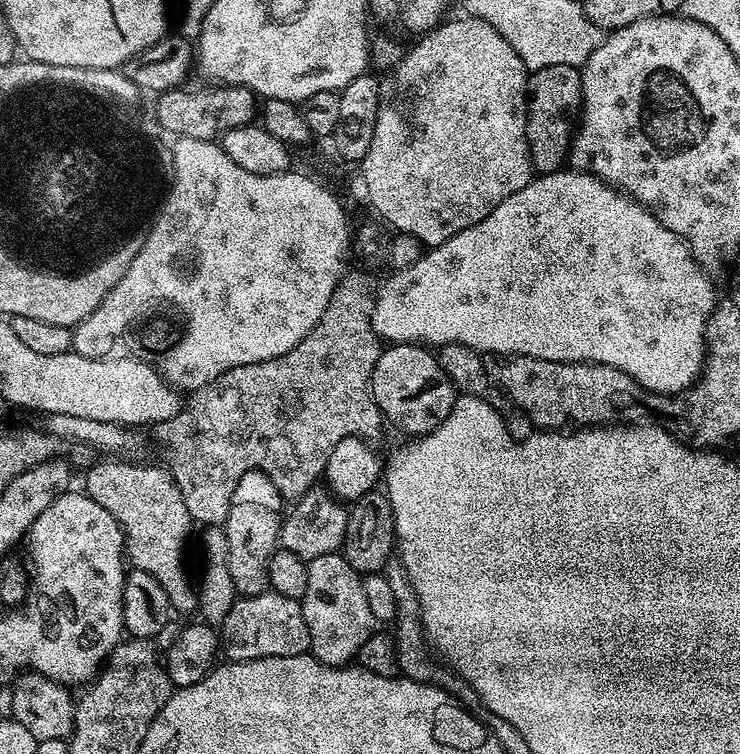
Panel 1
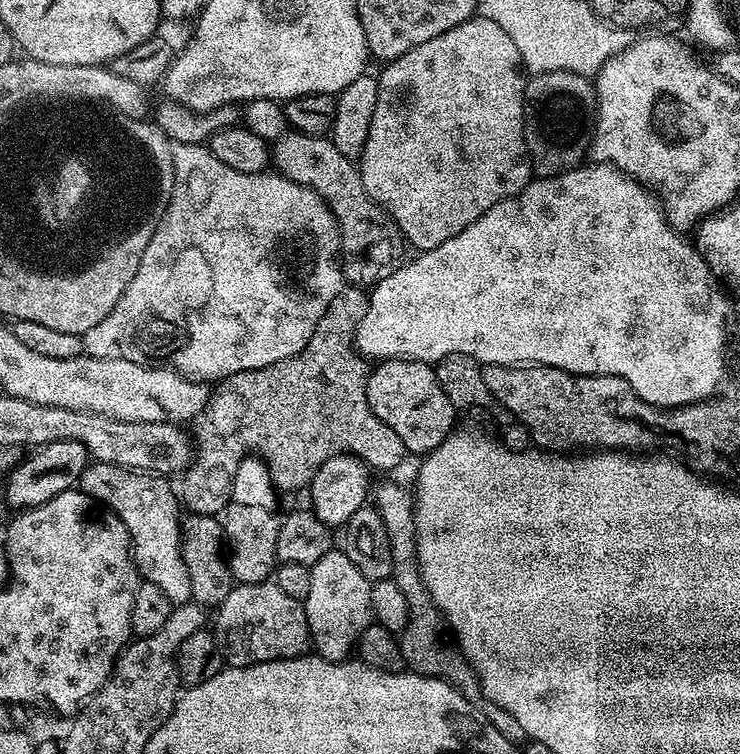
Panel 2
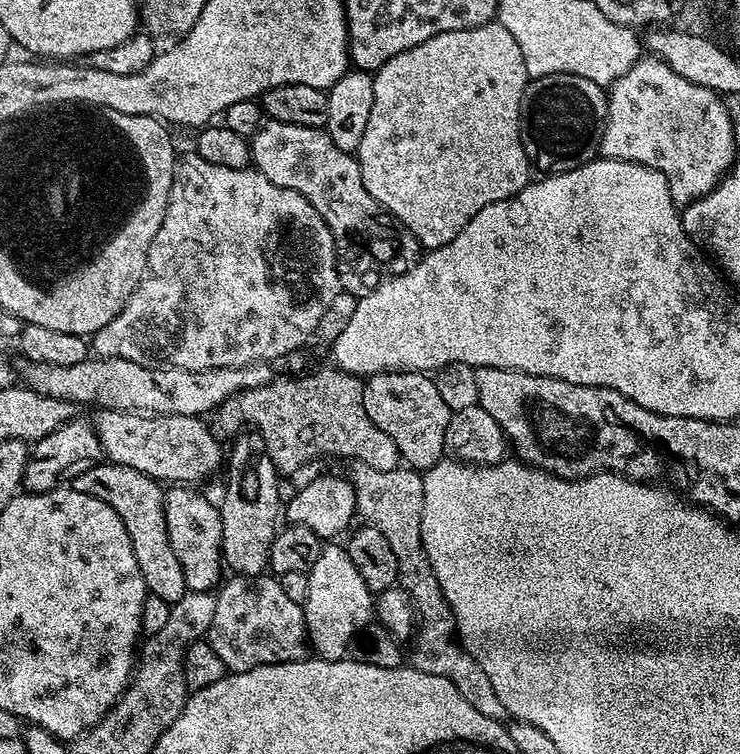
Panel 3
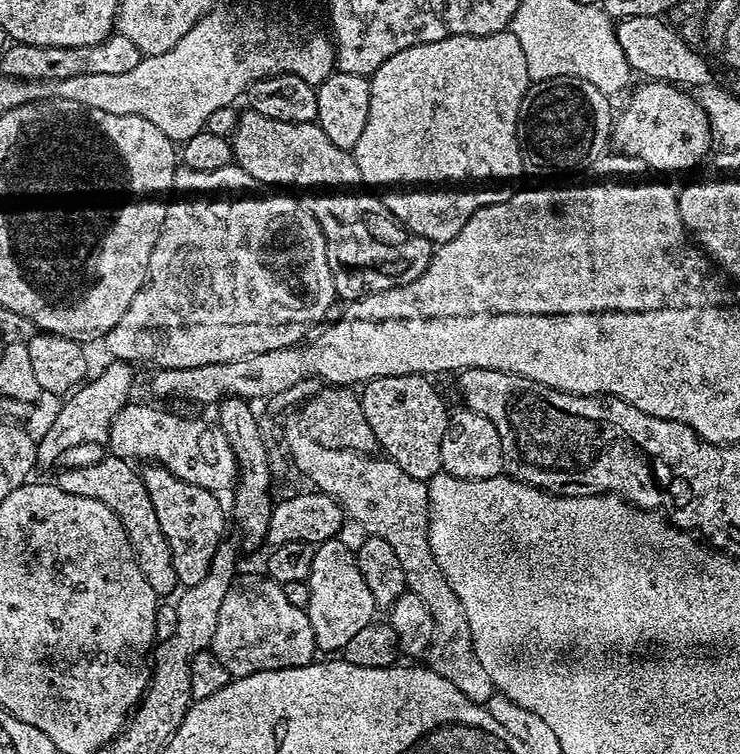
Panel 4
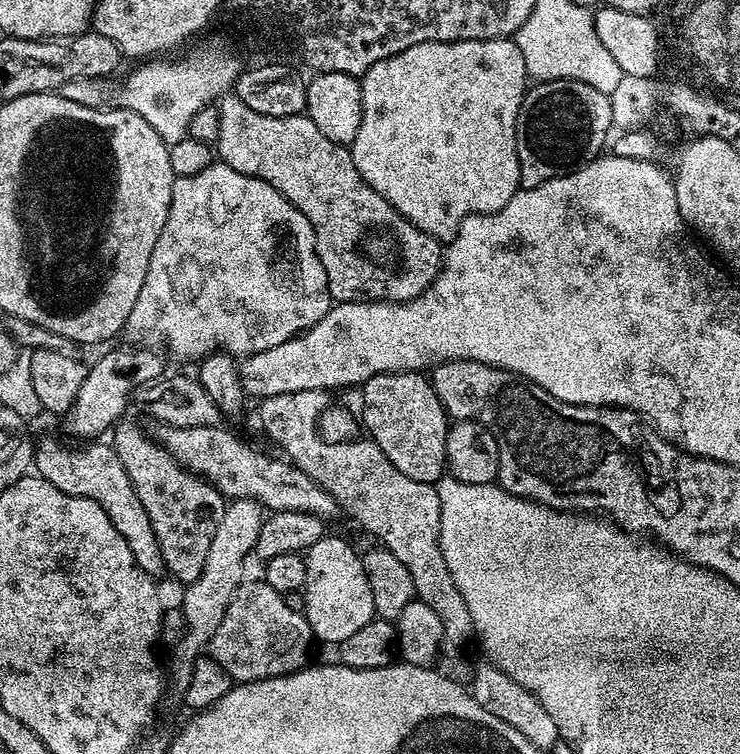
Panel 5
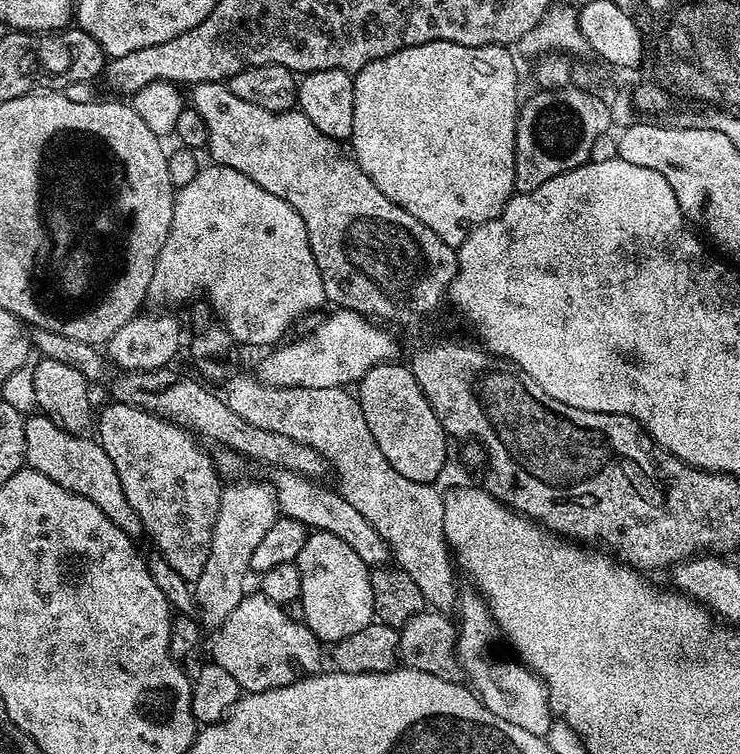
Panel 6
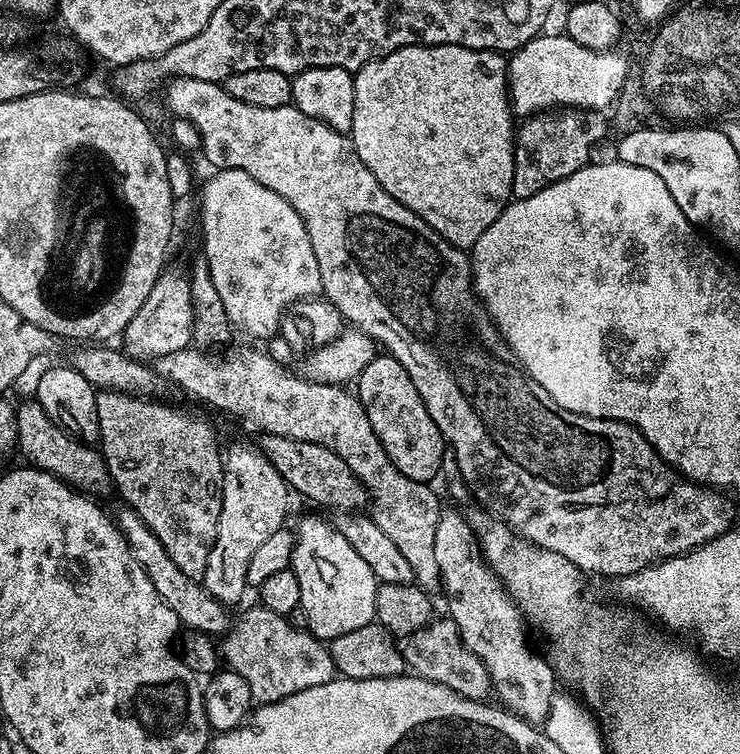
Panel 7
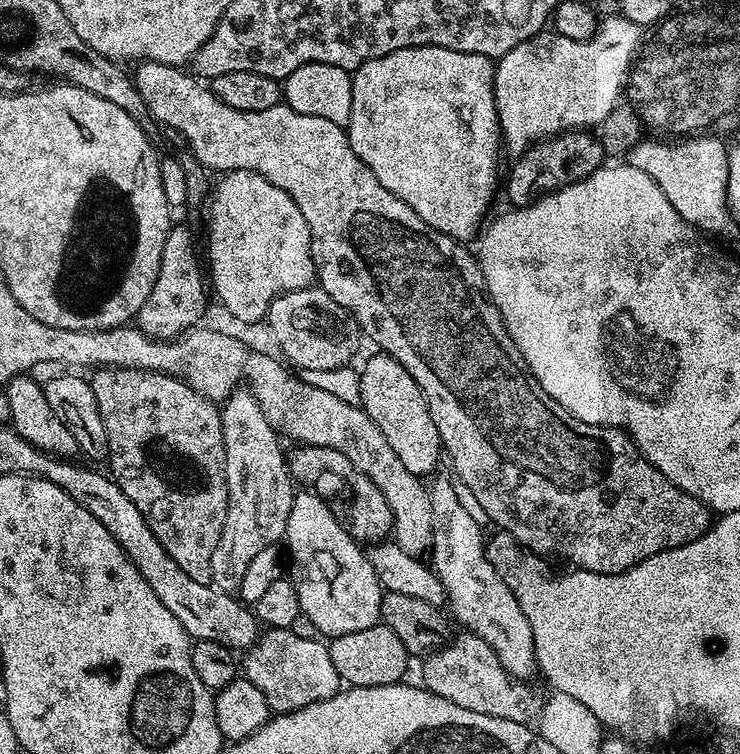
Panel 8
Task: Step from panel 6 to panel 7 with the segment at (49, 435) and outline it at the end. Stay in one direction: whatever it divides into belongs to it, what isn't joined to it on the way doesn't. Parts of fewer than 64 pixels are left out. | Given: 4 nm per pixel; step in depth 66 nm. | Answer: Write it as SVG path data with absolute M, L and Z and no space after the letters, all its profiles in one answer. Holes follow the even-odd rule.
M28 398L17 403L17 445L19 451L24 451L29 456L31 463L44 472L85 494L97 494L110 488L108 467L103 455L93 445L84 444L75 436L64 431L46 415L36 403L35 399ZM24 403L24 404L21 404ZM96 451L96 452L95 452Z

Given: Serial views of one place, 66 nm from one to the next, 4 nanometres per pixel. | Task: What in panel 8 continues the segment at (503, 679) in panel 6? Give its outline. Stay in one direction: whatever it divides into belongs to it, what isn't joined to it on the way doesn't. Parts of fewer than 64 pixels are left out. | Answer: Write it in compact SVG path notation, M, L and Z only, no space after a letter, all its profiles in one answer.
M451 479L435 480L431 481L428 490L430 522L434 522L430 567L444 586L447 603L452 603L452 612L456 615L457 622L465 624L462 626L467 631L477 635L494 650L498 661L513 679L531 681L531 676L535 677L538 669L534 654L534 630L530 630L530 618L522 614L518 598L512 593L510 586L502 582L498 570L490 562L486 535L484 536L479 522L476 521L477 513L464 505L465 497L461 489Z

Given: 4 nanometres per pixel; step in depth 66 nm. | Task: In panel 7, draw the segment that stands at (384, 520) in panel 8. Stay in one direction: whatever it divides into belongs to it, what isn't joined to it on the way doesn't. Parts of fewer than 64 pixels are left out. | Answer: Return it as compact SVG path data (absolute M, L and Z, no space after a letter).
M263 433L259 437L258 447L266 454L266 458L282 474L282 478L288 483L289 489L316 504L322 504L331 510L339 512L355 513L369 503L368 491L364 488L359 478L338 458L334 450L326 446L318 446L314 442L302 442L298 438L282 438L282 434Z

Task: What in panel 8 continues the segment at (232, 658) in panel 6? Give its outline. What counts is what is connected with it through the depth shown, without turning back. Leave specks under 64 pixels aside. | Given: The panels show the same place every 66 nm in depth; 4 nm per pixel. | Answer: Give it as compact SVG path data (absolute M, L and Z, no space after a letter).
M291 628L261 631L255 644L243 653L242 676L262 690L269 709L276 714L310 706L330 698L342 688L338 670L334 670L334 662L330 662L328 644L323 639L298 638Z

